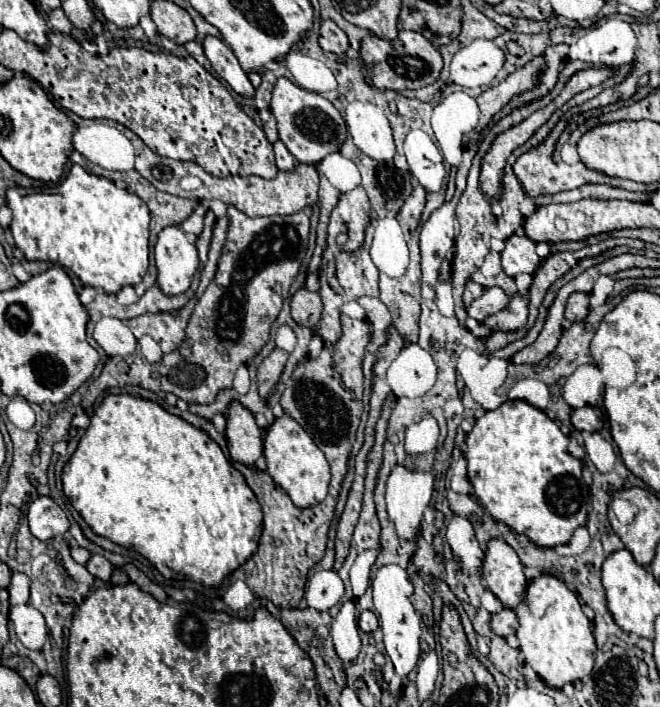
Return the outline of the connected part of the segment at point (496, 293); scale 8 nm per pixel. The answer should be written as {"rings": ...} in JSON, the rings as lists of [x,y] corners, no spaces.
{"rings":[[[487,288],[481,298],[477,298],[475,302],[471,302],[467,306],[467,314],[471,318],[475,318],[477,322],[483,322],[487,316],[503,310],[507,306],[507,302],[509,302],[509,298],[505,296],[505,292],[501,288]]]}

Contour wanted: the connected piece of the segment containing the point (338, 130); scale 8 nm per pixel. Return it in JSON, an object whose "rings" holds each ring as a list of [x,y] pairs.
{"rings":[[[277,78],[271,96],[271,112],[277,118],[279,140],[287,146],[287,150],[295,156],[297,162],[317,164],[327,154],[337,152],[339,146],[347,138],[347,126],[341,118],[339,110],[323,96],[309,92],[287,78]]]}

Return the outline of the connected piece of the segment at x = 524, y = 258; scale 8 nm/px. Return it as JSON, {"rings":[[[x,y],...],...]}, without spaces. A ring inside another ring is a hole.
{"rings":[[[513,234],[505,240],[505,250],[501,252],[501,266],[509,276],[521,272],[533,274],[541,264],[541,258],[535,254],[535,242],[523,234]]]}

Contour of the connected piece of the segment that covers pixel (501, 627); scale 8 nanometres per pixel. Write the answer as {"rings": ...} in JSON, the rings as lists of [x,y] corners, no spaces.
{"rings":[[[503,608],[501,612],[493,614],[491,618],[491,628],[495,634],[499,636],[509,636],[509,634],[515,634],[519,622],[517,622],[517,614],[511,610],[511,608]]]}

